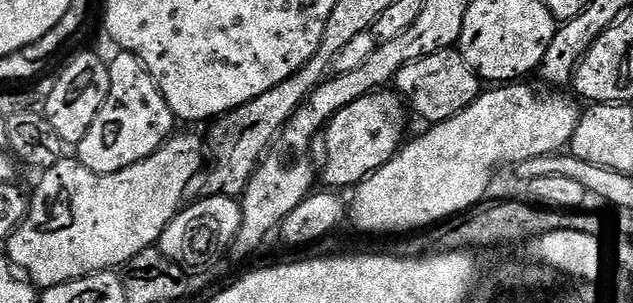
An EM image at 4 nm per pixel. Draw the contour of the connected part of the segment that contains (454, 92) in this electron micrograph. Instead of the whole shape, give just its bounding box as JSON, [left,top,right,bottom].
[394,49,482,125]

